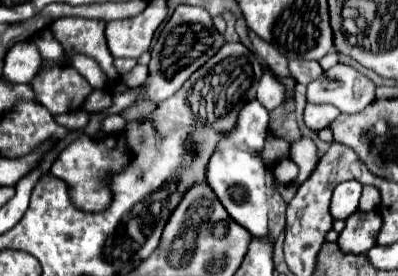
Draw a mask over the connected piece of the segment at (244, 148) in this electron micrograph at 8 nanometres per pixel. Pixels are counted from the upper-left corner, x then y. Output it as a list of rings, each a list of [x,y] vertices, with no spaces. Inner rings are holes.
[[[257,99],[247,103],[239,113],[239,125],[235,127],[235,133],[229,133],[229,137],[219,143],[219,149],[215,149],[207,165],[209,187],[225,211],[255,237],[267,233],[267,167],[263,163],[267,121],[269,113],[263,105],[259,105]]]

